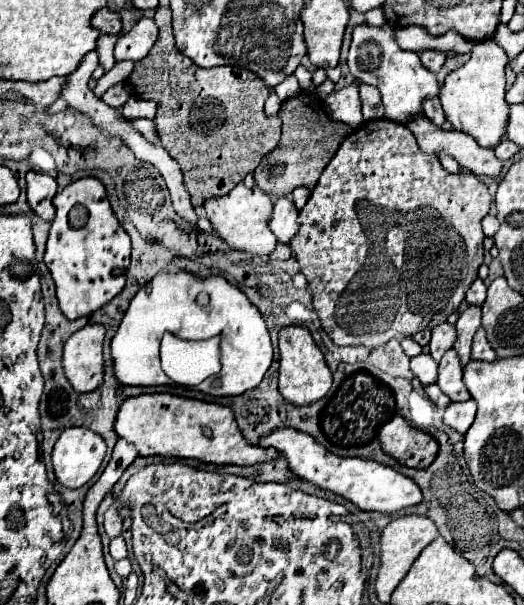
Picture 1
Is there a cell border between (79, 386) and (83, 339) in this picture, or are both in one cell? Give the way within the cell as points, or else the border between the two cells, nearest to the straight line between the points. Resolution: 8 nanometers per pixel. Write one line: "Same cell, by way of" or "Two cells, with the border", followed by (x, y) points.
Same cell, by way of (80, 360)

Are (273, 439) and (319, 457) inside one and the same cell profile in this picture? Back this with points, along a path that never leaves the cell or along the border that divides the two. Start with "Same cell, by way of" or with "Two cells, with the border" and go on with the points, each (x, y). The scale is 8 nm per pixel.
Same cell, by way of (295, 451)

